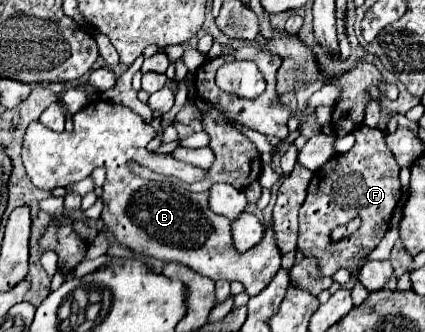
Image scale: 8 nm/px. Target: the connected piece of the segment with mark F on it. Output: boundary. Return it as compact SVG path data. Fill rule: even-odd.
M361 126L353 134L357 138L355 146L347 154L333 156L321 170L313 174L307 188L307 198L299 210L297 248L307 258L317 260L323 276L331 276L339 268L353 270L385 236L393 210L401 200L399 166L393 152L385 144L383 130ZM355 216L361 216L361 228L355 234L333 242L333 228L347 224Z

